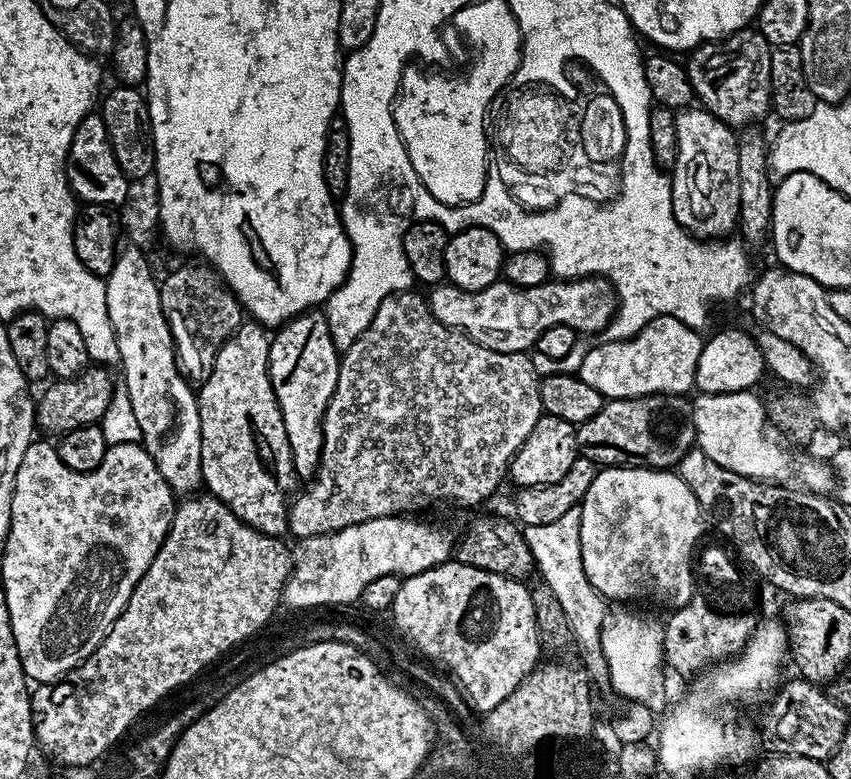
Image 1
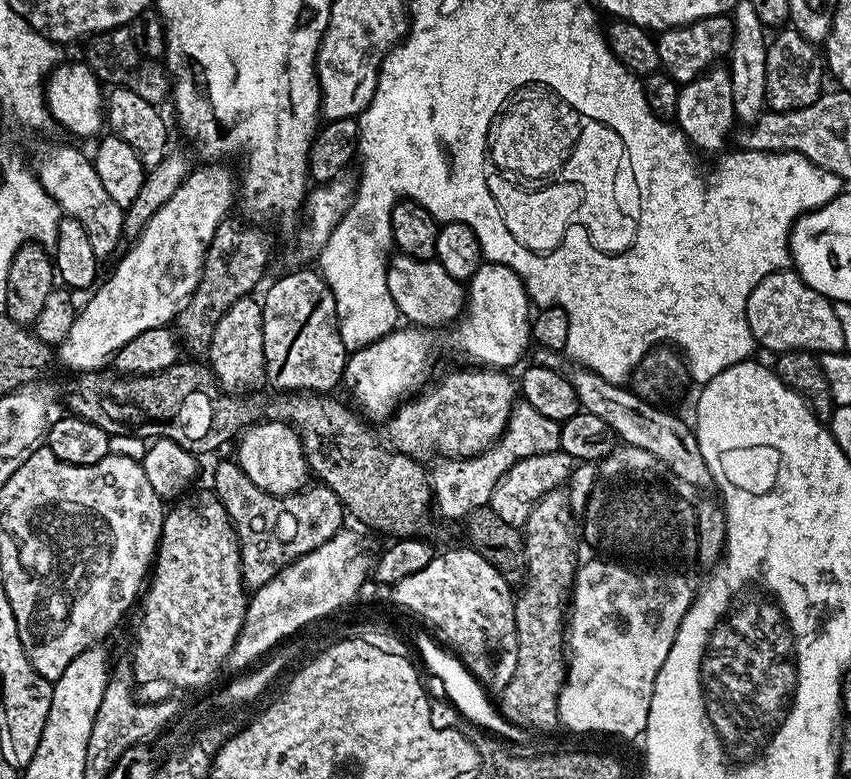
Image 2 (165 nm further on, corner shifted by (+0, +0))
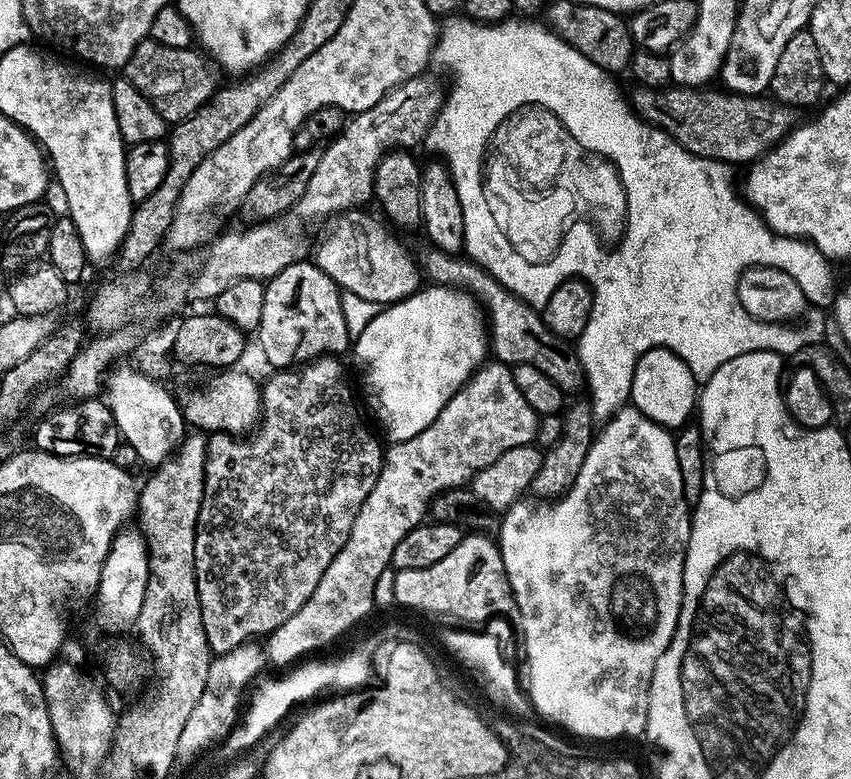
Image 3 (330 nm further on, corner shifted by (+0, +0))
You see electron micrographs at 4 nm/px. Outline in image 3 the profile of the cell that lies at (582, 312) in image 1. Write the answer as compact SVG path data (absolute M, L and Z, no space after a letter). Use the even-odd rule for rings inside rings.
M349 210L335 217L333 224L336 225L316 248L314 263L341 289L358 294L358 298L366 298L366 302L381 306L397 304L420 291L421 269L417 261L416 264L412 261L411 254L387 232L389 229L383 223L376 224L374 217L362 213Z

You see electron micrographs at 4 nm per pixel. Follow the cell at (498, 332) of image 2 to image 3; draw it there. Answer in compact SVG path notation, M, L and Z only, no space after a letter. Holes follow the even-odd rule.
M443 284L424 286L421 287L419 292L415 292L413 296L407 296L405 300L399 300L397 304L389 304L381 310L374 318L374 322L370 322L370 326L366 326L366 330L362 330L362 334L355 337L354 352L355 348L356 368L360 371L360 384L364 387L364 400L368 403L369 410L380 419L381 426L388 431L389 437L387 439L395 442L406 438L414 438L414 434L422 434L422 430L426 430L426 426L430 426L430 422L434 422L434 418L438 418L442 406L446 406L446 402L450 402L450 398L454 398L454 394L472 377L473 372L481 364L485 363L490 352L486 312L480 301L471 292L446 288Z

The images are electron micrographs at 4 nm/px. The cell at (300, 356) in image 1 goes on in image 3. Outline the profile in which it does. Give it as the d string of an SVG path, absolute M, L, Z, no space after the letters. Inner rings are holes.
M314 262L286 266L282 274L267 281L258 329L260 348L276 370L299 366L317 356L349 351L350 337L346 318L342 318L341 289Z

